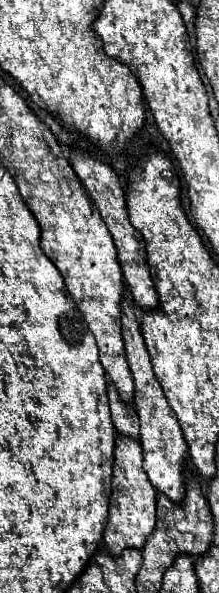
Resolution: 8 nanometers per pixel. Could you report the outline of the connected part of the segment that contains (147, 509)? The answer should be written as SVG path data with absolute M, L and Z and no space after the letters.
M118 436L114 450L110 518L104 530L104 544L114 558L120 556L122 550L126 548L142 550L154 526L156 526L156 490L152 490L148 476L144 474L142 448L138 442L128 442L128 438Z

